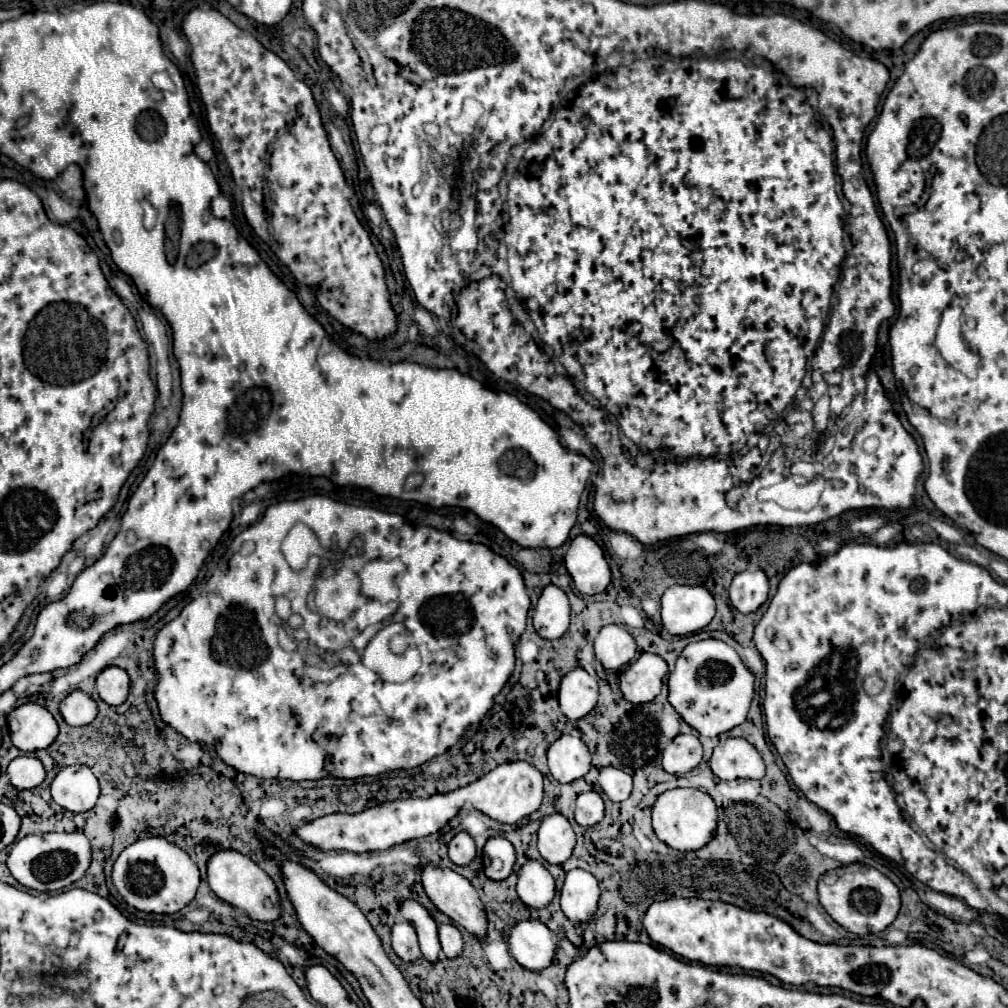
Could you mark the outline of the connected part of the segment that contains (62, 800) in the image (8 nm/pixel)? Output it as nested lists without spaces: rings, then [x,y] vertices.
[[[70,765],[64,767],[52,781],[52,797],[54,801],[74,813],[88,811],[96,805],[100,795],[98,779],[86,765]]]

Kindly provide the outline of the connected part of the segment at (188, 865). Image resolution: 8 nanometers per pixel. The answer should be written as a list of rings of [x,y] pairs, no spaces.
[[[148,837],[126,847],[114,863],[112,883],[122,899],[146,913],[176,913],[186,907],[198,889],[200,873],[190,855],[164,837]]]

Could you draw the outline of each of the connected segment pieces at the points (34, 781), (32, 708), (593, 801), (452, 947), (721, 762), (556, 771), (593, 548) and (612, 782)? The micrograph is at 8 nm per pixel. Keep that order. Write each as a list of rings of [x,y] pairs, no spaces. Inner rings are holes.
[[[24,755],[24,757],[16,757],[8,765],[8,777],[10,777],[10,783],[22,791],[22,789],[38,787],[44,781],[46,771],[38,757]]]
[[[24,703],[8,715],[12,743],[22,751],[46,749],[58,737],[58,723],[52,713],[38,703]]]
[[[586,791],[580,793],[576,799],[576,809],[574,809],[576,823],[582,827],[592,827],[604,817],[604,801],[600,793],[596,791]]]
[[[446,923],[446,925],[438,925],[438,935],[440,935],[440,943],[442,943],[442,953],[452,959],[452,957],[458,957],[462,953],[462,933],[452,925],[452,923]]]
[[[728,737],[722,741],[712,757],[710,757],[710,767],[714,775],[720,779],[732,781],[732,779],[762,779],[764,777],[764,761],[756,747],[748,743],[742,737]]]
[[[574,735],[558,737],[548,749],[548,767],[556,781],[572,783],[584,777],[590,769],[592,755],[586,743]]]
[[[588,535],[572,539],[564,565],[582,595],[602,593],[610,583],[610,567],[604,559],[604,551]]]
[[[616,767],[600,769],[600,785],[612,801],[624,801],[632,793],[632,777]]]

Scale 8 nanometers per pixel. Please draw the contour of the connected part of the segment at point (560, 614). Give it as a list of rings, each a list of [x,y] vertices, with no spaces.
[[[544,587],[534,607],[534,629],[544,639],[558,639],[564,635],[570,623],[570,605],[566,593],[556,587]]]

